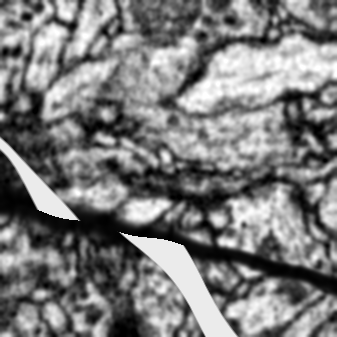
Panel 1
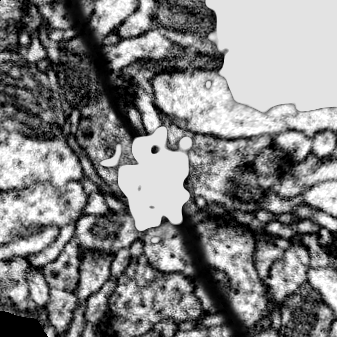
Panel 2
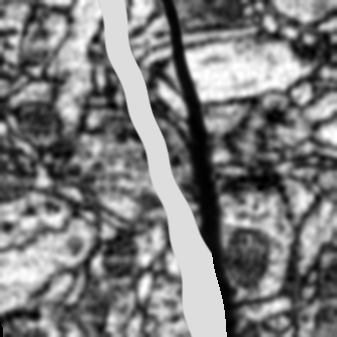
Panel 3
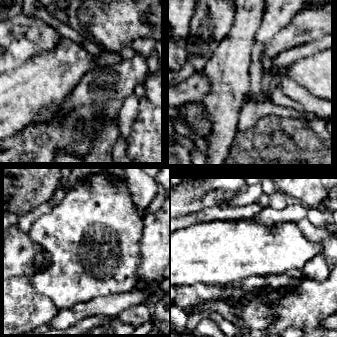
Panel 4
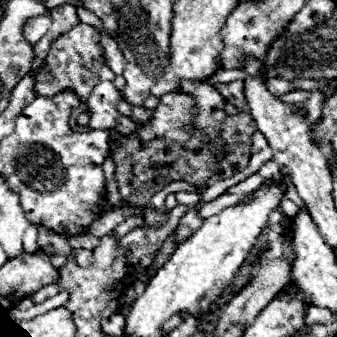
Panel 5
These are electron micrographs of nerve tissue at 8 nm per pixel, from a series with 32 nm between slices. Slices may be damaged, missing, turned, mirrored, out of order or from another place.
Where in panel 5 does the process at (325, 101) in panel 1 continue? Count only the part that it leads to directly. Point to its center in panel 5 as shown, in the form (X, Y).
(113, 326)

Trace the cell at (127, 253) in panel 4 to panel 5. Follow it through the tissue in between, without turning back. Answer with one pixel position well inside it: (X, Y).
(56, 171)

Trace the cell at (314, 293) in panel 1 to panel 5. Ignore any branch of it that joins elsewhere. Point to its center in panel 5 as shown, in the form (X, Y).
(5, 57)

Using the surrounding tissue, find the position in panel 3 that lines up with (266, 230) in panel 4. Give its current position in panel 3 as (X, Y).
(257, 52)

